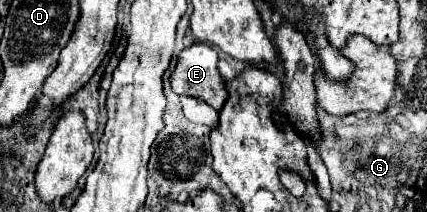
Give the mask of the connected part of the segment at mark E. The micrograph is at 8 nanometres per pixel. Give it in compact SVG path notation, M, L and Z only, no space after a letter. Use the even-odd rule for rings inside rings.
M196 42L178 54L170 84L172 92L200 98L214 110L220 110L228 98L226 82L218 72L218 54L212 46L202 42Z

